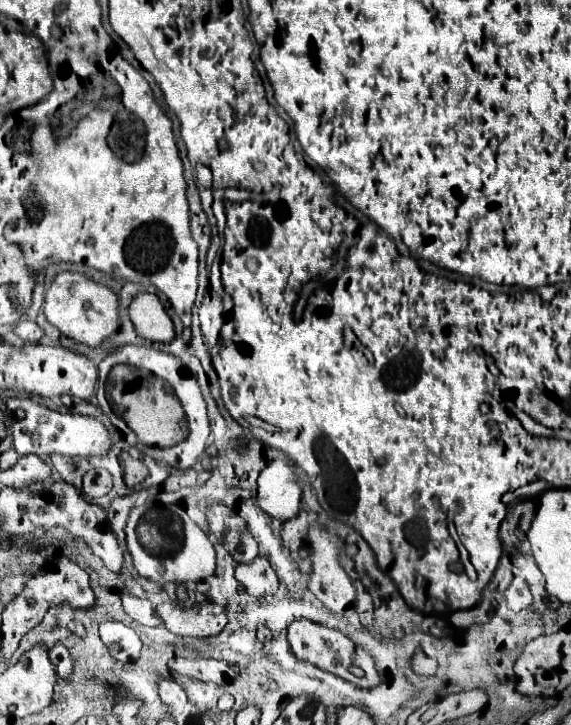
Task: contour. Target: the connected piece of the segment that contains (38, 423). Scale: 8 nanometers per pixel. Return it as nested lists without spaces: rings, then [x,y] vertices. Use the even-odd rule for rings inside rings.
[[[10,398],[6,402],[6,412],[14,418],[14,434],[12,444],[18,454],[36,454],[36,456],[50,456],[52,452],[64,456],[92,456],[92,454],[106,454],[110,448],[108,430],[90,416],[78,414],[62,414],[50,410],[44,404],[36,404],[30,398]]]

